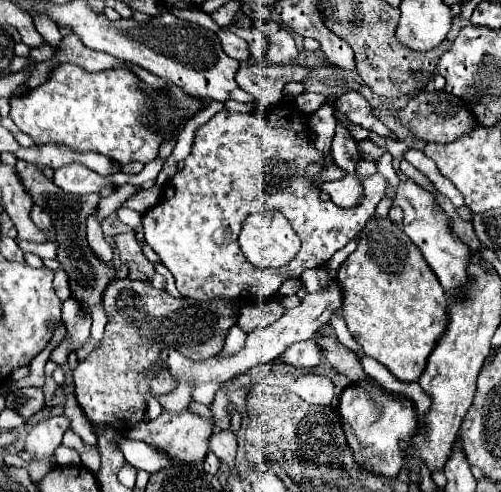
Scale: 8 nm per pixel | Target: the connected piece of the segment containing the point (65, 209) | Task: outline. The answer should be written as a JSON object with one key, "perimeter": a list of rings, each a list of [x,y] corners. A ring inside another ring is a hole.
{"perimeter":[[[18,160],[16,162],[16,170],[22,176],[22,184],[32,194],[34,204],[46,208],[46,212],[50,214],[52,226],[56,228],[56,242],[58,242],[58,256],[56,256],[56,260],[60,262],[60,268],[68,274],[72,298],[82,306],[84,314],[90,316],[92,308],[102,302],[102,294],[104,294],[106,286],[110,284],[110,278],[116,276],[116,270],[110,264],[102,262],[92,252],[92,248],[88,246],[88,240],[86,240],[86,216],[96,210],[98,194],[74,196],[74,194],[62,192],[62,188],[58,188],[50,178],[46,178],[40,172],[38,166],[34,166],[32,162],[26,162],[26,160]]]}

